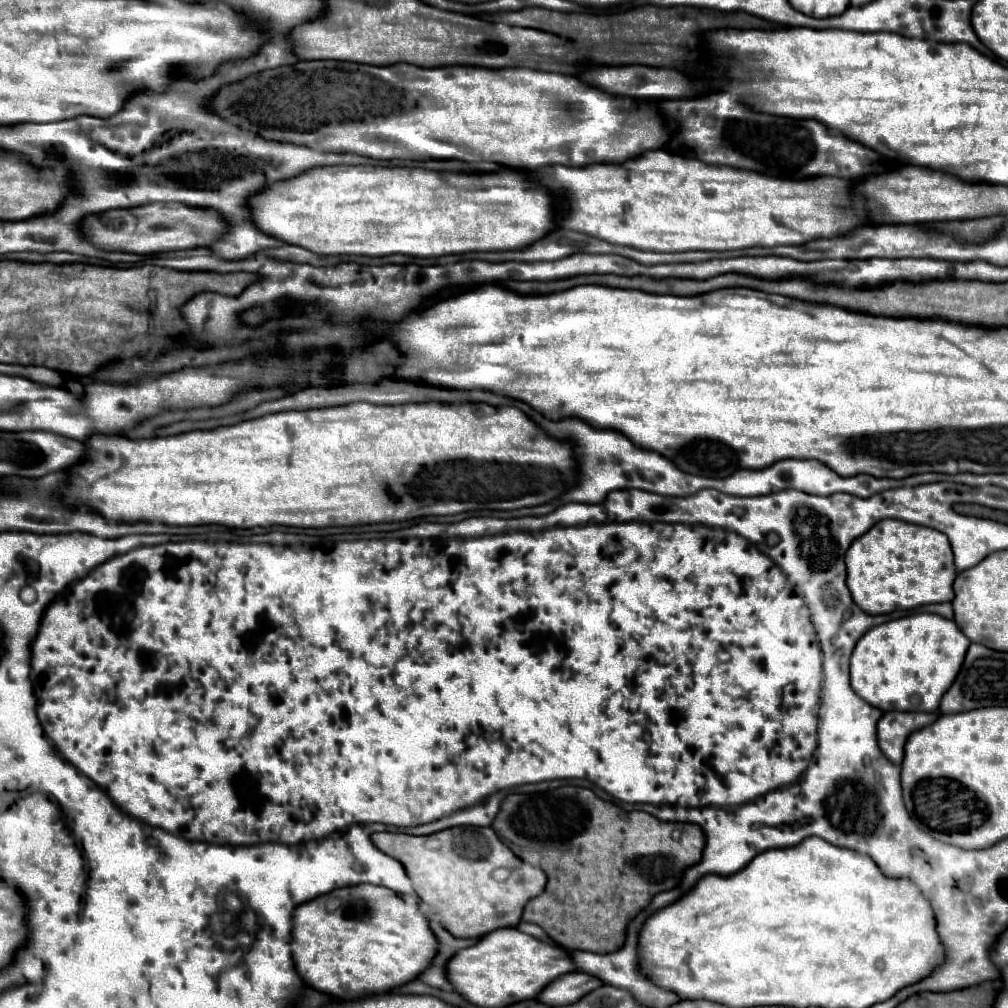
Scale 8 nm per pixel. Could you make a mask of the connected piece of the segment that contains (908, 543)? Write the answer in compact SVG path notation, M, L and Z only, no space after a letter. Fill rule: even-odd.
M896 519L880 521L850 545L846 569L852 599L868 615L910 611L928 603L948 603L954 599L952 583L956 569L950 543L944 533L930 527Z

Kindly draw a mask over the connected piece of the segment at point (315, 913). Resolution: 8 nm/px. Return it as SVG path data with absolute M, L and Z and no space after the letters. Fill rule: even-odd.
M356 885L334 889L296 907L292 915L292 961L302 981L336 999L358 999L362 995L386 993L422 973L436 955L436 937L428 927L428 919L418 907L416 895L402 897L386 887Z

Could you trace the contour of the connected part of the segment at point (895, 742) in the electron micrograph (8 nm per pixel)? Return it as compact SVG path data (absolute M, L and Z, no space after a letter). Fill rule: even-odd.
M888 711L878 721L878 745L882 753L896 765L904 759L904 743L910 733L934 723L940 715L938 713L900 713Z

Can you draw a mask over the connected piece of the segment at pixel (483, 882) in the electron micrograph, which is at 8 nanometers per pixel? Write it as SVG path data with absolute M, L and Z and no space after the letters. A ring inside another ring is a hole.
M450 827L426 837L372 833L370 839L382 853L402 861L414 893L442 919L444 929L456 939L476 939L496 927L516 927L524 903L540 895L546 885L544 871L522 863L490 827ZM500 867L510 869L506 881L492 877L494 869Z

